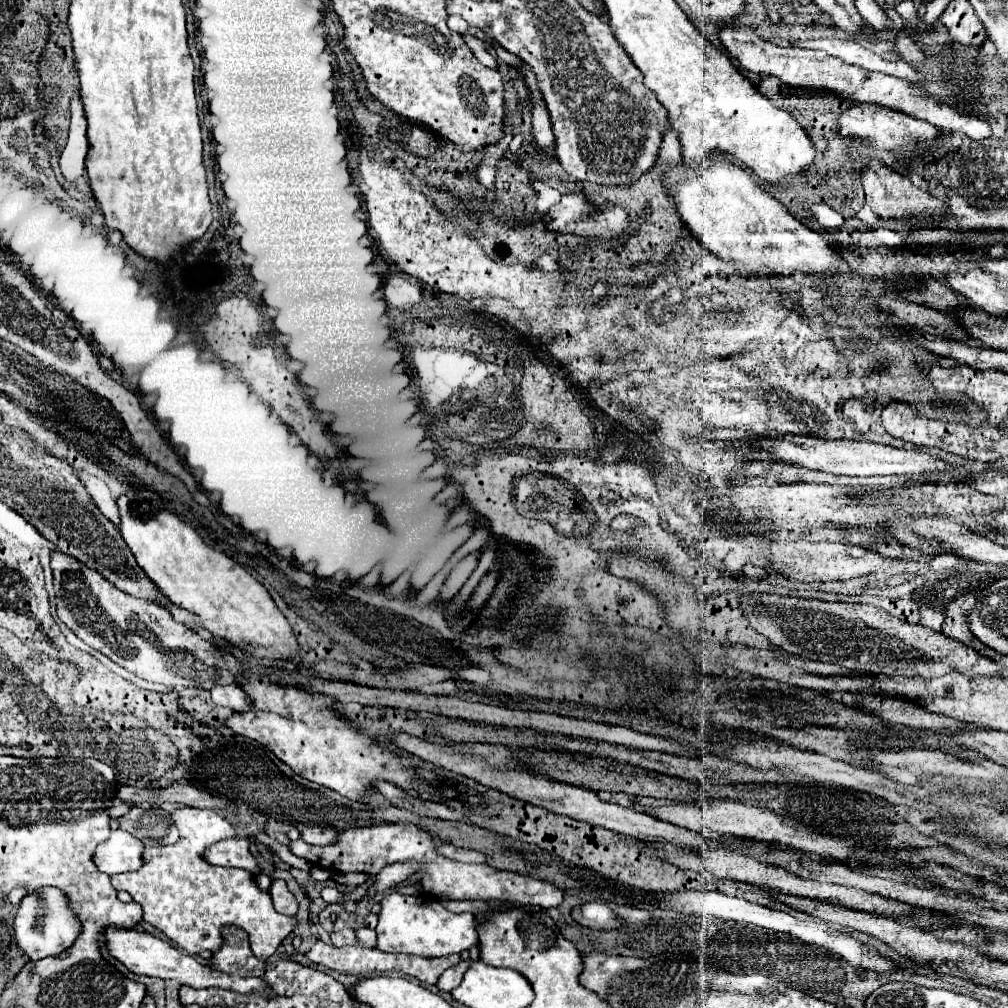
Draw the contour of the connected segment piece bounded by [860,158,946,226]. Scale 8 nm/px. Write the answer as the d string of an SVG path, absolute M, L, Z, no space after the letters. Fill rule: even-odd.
M868 158L866 166L860 170L860 180L862 188L866 194L866 204L872 208L876 216L882 218L912 218L908 226L924 226L924 224L938 224L938 218L946 216L946 206L932 198L928 192L916 188L908 178L898 174L896 170L888 168L880 158Z

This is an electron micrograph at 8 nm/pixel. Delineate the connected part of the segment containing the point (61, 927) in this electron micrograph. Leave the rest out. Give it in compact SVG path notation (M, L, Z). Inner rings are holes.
M44 886L22 898L14 918L14 934L18 946L30 956L30 960L40 960L52 954L60 954L68 950L68 946L72 946L72 942L80 934L80 918L72 914L72 908L68 906L62 890L56 890L54 886Z

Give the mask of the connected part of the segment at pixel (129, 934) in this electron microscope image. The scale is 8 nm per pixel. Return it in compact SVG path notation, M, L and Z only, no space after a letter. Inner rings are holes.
M108 926L106 942L108 942L110 954L116 960L120 960L134 974L156 976L156 978L164 978L164 980L176 980L178 984L190 986L190 988L224 988L224 990L232 990L232 992L238 992L238 994L260 992L264 996L272 996L270 986L262 978L256 978L256 976L242 978L242 976L236 976L236 974L226 974L226 972L220 972L220 970L212 970L210 966L200 964L194 956L176 950L168 942L164 942L164 940L160 940L160 938L148 934L148 932L122 930L122 928Z

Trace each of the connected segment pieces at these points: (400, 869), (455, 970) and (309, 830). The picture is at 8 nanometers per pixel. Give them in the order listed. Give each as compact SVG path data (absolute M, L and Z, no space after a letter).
M400 864L400 866L386 866L384 870L380 870L378 874L378 882L376 886L368 892L368 898L376 894L376 890L386 890L402 880L406 880L410 874L414 874L414 868L412 866L406 866L406 864Z
M460 960L456 966L452 966L452 968L448 968L440 978L438 978L438 988L440 990L444 990L444 992L452 992L460 982L462 982L462 976L464 976L464 972L470 968L470 964L472 964L472 960Z
M300 826L300 838L308 844L318 844L318 846L334 844L336 832L338 830L330 826Z

